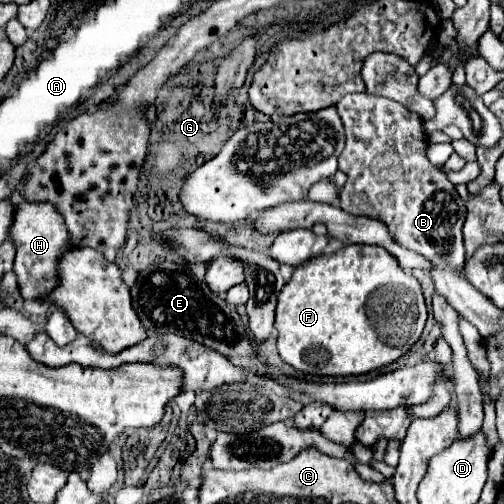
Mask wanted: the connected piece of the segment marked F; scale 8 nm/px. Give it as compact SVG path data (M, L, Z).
M352 246L352 248L340 248L334 254L324 254L318 258L312 258L310 262L302 264L300 268L296 268L296 272L292 274L292 280L282 288L280 296L278 296L278 308L276 308L276 330L278 330L278 352L282 356L282 360L290 366L294 366L296 370L302 370L306 374L318 374L318 376L354 376L354 374L368 374L372 370L378 370L382 366L388 366L392 362L396 362L402 354L406 354L420 338L424 324L426 324L426 304L424 304L424 296L420 290L418 280L412 274L406 274L398 264L394 256L388 256L388 252L384 252L384 248L368 248L368 246Z

